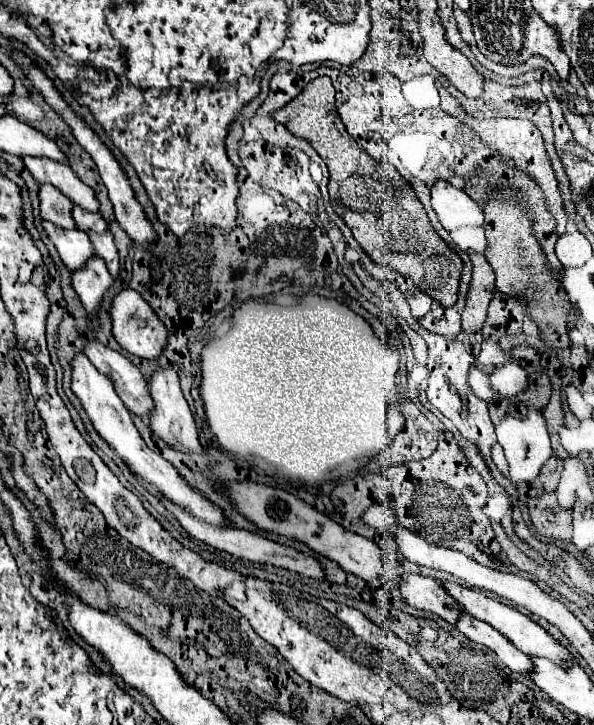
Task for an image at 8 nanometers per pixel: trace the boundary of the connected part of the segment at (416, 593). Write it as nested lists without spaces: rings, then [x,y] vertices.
[[[406,573],[398,577],[396,589],[406,605],[436,613],[440,619],[448,621],[450,625],[454,625],[454,619],[458,619],[462,611],[458,603],[454,603],[454,599],[450,599],[450,595],[442,591],[442,585],[436,579]]]

